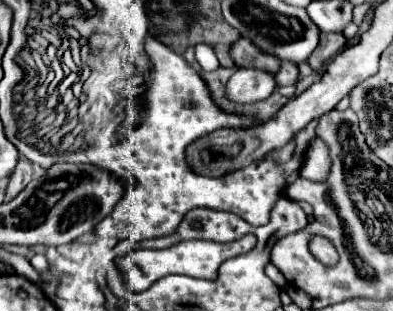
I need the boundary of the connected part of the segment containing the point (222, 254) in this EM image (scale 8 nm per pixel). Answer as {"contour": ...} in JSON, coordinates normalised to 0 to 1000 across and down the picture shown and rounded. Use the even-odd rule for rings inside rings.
{"contour":[[[641,752],[603,768],[603,775],[588,775],[588,781],[466,775],[466,781],[450,781],[450,788],[430,794],[430,801],[405,801],[405,807],[374,807],[374,801],[333,807],[333,814],[303,826],[298,852],[318,878],[318,897],[323,897],[328,923],[338,936],[374,936],[374,923],[384,923],[394,904],[405,904],[420,884],[481,884],[481,891],[501,891],[501,897],[547,897],[552,871],[557,871],[557,852],[573,833],[588,833],[588,826],[628,814],[634,801],[649,794],[651,778],[654,772]],[[522,852],[542,852],[542,878],[527,871]]]}

